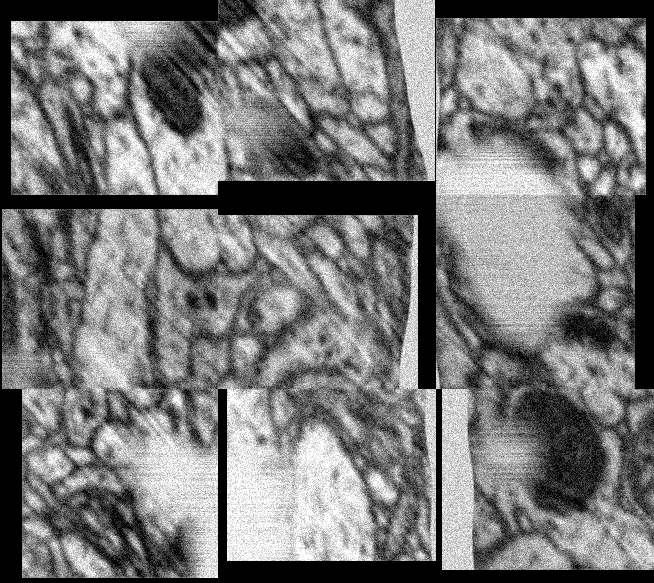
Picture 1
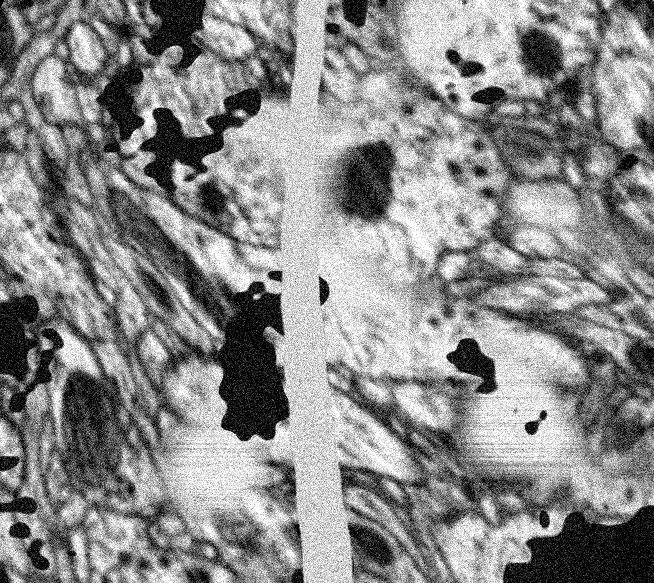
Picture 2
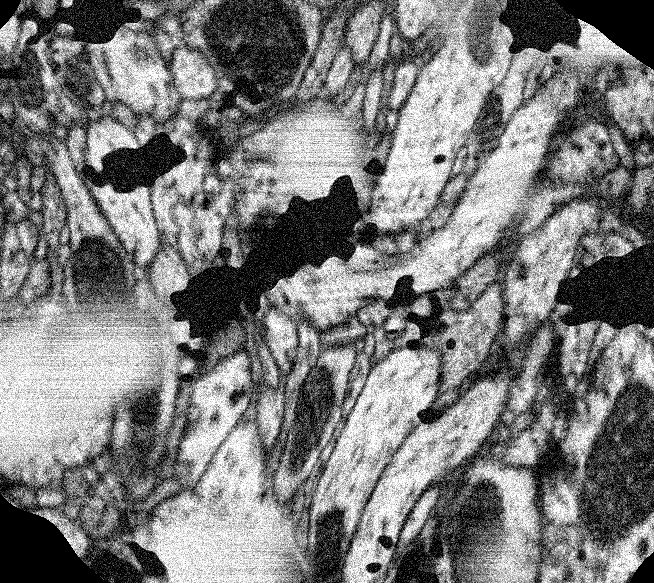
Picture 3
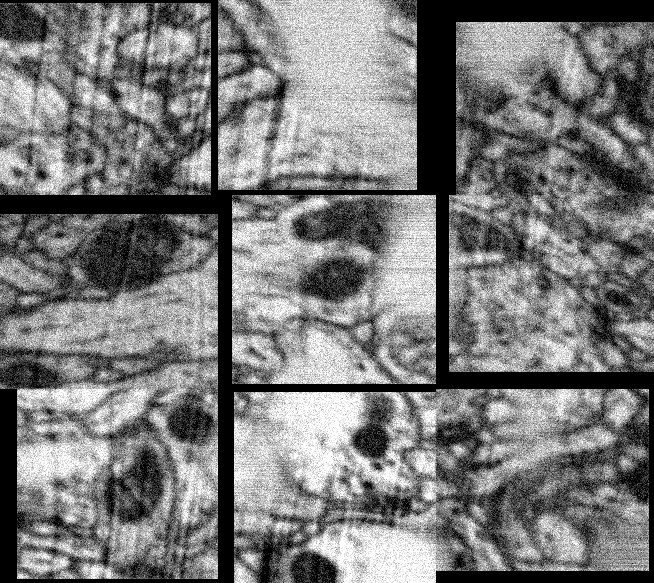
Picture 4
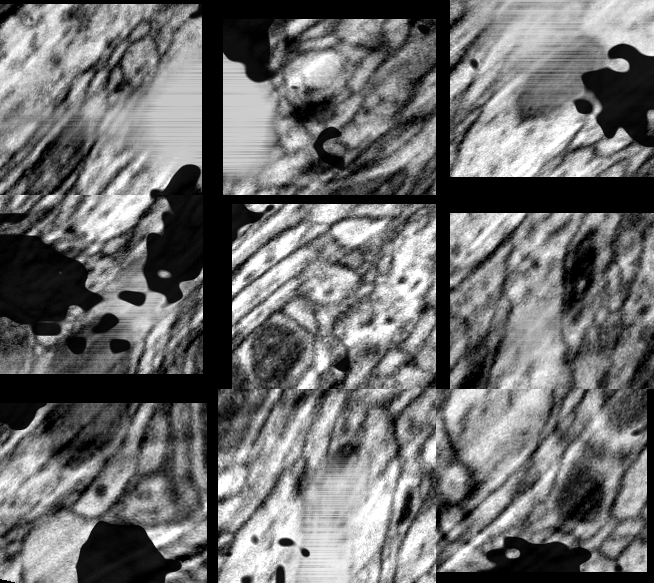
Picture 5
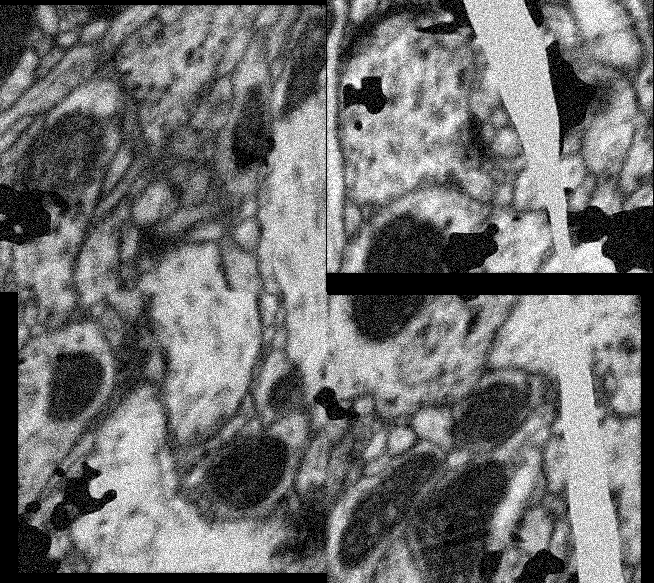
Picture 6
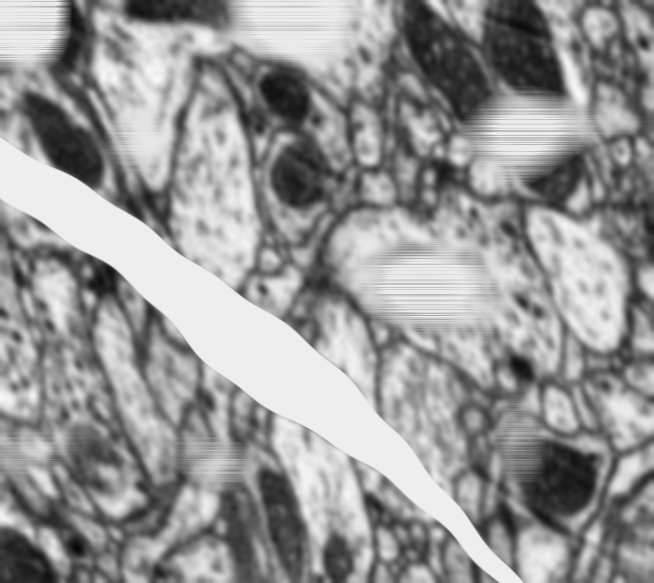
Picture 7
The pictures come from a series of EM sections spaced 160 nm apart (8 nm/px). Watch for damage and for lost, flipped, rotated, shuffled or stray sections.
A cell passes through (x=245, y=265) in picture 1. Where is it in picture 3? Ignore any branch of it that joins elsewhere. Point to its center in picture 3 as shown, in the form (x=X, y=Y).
(x=360, y=371)

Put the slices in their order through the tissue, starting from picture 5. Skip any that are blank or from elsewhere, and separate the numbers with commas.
5, 1, 3, 7, 6, 2, 4

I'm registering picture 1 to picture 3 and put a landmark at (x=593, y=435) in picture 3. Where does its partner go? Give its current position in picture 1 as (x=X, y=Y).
(x=14, y=327)

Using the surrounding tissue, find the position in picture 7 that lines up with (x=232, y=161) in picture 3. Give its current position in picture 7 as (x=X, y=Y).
(x=481, y=341)

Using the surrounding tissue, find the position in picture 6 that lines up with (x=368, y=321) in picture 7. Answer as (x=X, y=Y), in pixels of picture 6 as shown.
(x=337, y=207)

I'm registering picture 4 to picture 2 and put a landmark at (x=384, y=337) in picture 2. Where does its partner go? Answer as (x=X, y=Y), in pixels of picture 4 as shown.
(x=253, y=272)

